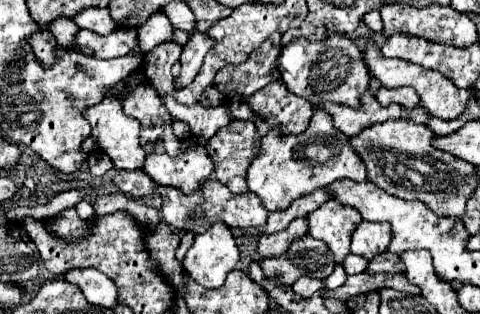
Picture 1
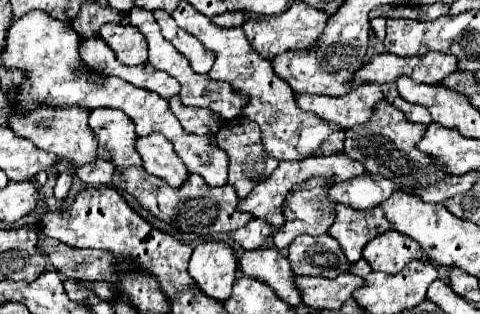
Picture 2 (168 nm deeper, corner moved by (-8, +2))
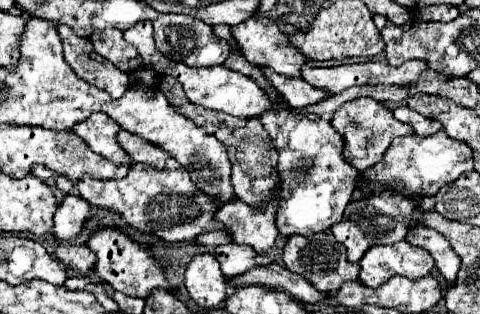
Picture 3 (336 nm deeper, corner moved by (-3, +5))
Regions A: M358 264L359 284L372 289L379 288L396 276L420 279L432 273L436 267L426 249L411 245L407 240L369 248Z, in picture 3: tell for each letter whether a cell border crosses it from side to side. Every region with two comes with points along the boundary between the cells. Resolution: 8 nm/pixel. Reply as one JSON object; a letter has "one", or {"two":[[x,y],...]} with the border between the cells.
{"A":"one"}

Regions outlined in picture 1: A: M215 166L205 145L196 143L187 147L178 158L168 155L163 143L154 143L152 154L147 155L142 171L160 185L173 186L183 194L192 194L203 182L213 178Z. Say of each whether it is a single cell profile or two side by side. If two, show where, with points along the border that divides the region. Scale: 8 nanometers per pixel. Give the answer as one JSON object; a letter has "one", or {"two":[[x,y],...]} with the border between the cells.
{"A":"one"}

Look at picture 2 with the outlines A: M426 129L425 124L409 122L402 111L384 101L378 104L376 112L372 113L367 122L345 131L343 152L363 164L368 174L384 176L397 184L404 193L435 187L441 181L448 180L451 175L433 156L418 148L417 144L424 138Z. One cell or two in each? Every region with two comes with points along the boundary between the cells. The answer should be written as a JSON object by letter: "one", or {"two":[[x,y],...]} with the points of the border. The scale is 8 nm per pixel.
{"A":"one"}

